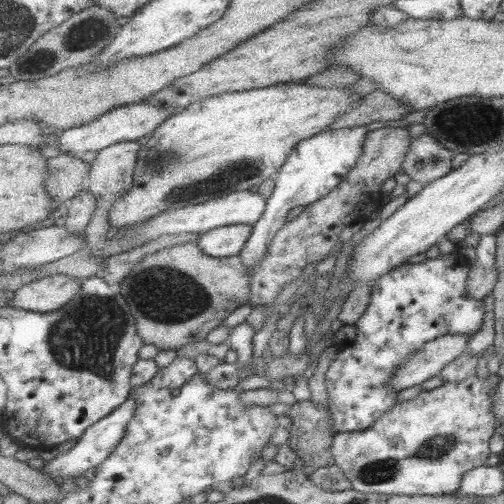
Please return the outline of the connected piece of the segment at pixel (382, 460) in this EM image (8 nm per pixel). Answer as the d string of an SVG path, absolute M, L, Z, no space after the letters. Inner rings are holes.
M490 375L489 379L466 378L461 382L446 381L440 387L423 391L419 396L399 402L381 420L363 431L337 432L333 443L335 465L343 468L352 489L361 493L395 495L447 495L461 490L464 475L474 468L487 464L491 456L489 442L499 425L493 414L491 390L501 382L500 375Z

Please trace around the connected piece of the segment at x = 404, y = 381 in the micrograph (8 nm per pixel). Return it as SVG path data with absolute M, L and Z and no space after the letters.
M451 334L438 337L409 358L393 377L393 388L405 390L412 386L423 384L425 380L440 376L441 371L457 360L463 353L469 351L467 342L473 335Z

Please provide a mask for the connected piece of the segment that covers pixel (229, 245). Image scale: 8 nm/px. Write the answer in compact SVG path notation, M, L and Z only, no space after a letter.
M241 224L217 227L198 238L199 247L211 257L239 255L247 245L255 226Z

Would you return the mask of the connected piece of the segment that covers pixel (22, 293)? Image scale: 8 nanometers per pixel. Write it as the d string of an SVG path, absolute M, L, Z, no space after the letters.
M54 275L27 284L17 290L15 307L23 310L50 313L73 302L81 292L83 279Z

